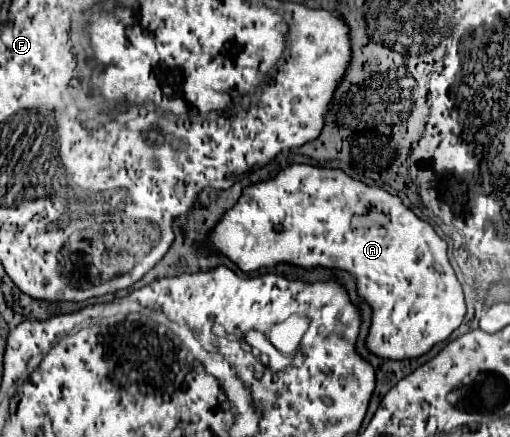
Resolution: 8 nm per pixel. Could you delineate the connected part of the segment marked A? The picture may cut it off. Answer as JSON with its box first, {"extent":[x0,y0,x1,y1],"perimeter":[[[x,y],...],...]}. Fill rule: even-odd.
{"extent":[209,165,465,357],"perimeter":[[[291,165],[275,179],[247,187],[239,203],[217,223],[209,245],[219,249],[245,273],[251,273],[259,267],[273,267],[279,261],[287,261],[305,269],[327,267],[355,273],[359,295],[375,309],[367,347],[379,357],[419,357],[433,345],[447,341],[447,337],[461,325],[465,317],[463,291],[453,267],[449,265],[447,243],[427,221],[421,221],[409,207],[405,207],[399,197],[379,187],[367,187],[343,171],[319,169],[313,165]],[[377,213],[381,213],[385,219],[379,219]]]}

